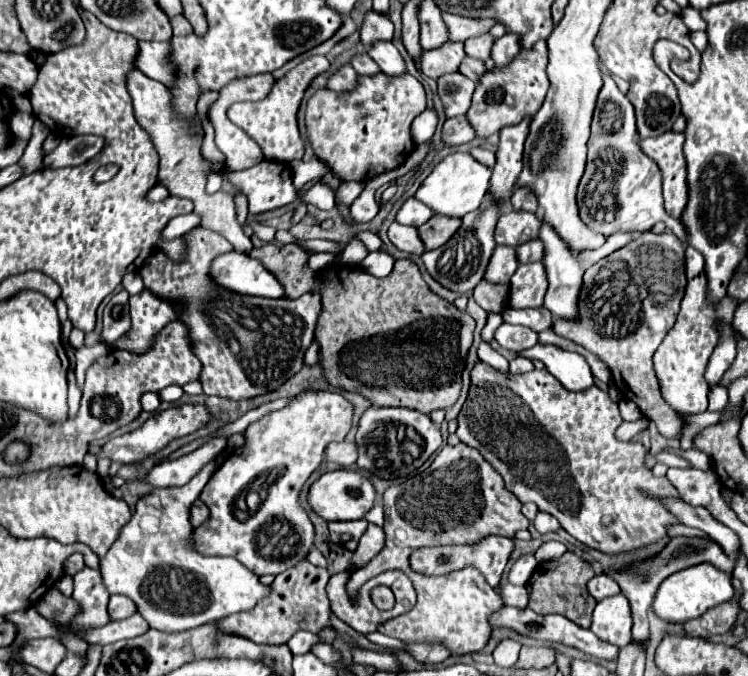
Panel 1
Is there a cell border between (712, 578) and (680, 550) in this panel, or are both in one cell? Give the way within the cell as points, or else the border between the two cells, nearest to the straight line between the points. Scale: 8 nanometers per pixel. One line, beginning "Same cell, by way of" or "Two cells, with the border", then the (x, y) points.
Two cells, with the border (650, 609), (661, 582), (671, 576), (671, 574), (675, 574), (675, 572), (708, 562), (713, 564), (715, 568), (731, 574)

